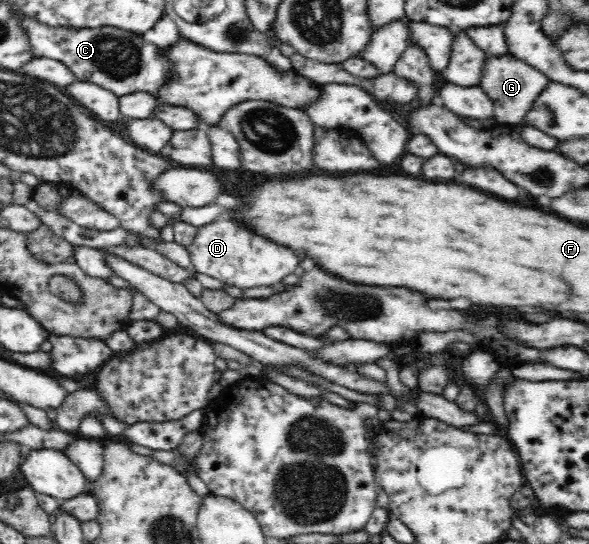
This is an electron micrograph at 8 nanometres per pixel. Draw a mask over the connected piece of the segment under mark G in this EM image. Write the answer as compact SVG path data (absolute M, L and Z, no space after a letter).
M507 54L487 58L479 86L493 101L495 120L518 125L519 122L524 121L525 114L534 108L539 92L543 92L550 81L547 75L543 76L543 73L531 68L529 64L523 63L523 60Z

